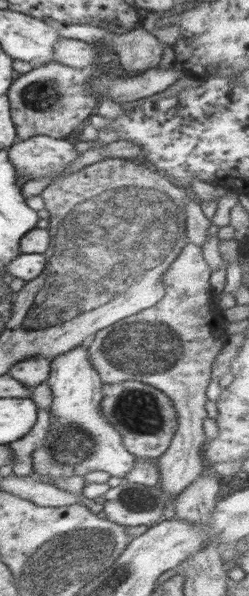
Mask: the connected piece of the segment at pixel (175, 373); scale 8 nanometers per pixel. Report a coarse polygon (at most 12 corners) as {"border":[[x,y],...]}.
{"border":[[201,248],[162,274],[161,301],[87,342],[103,384],[172,400],[158,458],[173,498],[207,471],[205,390],[228,342]]}

